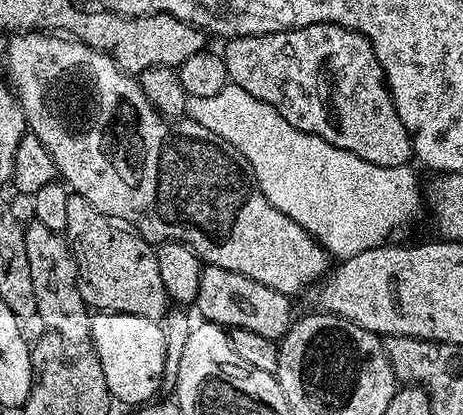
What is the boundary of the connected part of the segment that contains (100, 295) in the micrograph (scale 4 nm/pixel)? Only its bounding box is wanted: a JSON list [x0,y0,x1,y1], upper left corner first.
[64,196,170,322]

